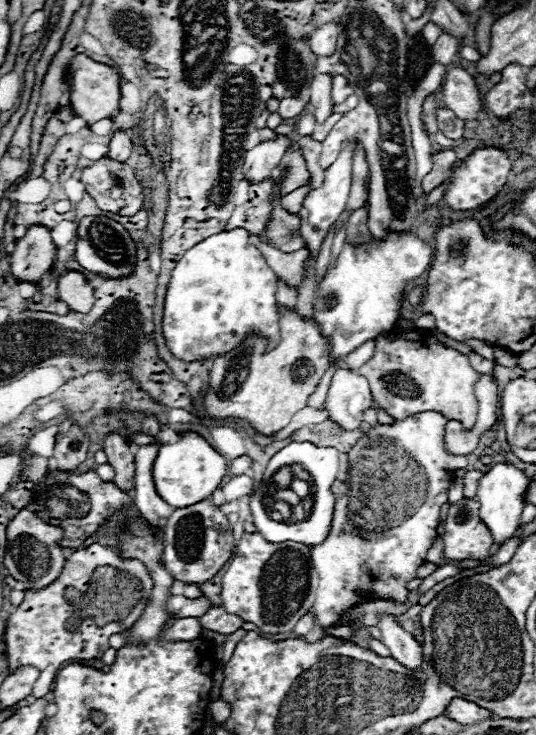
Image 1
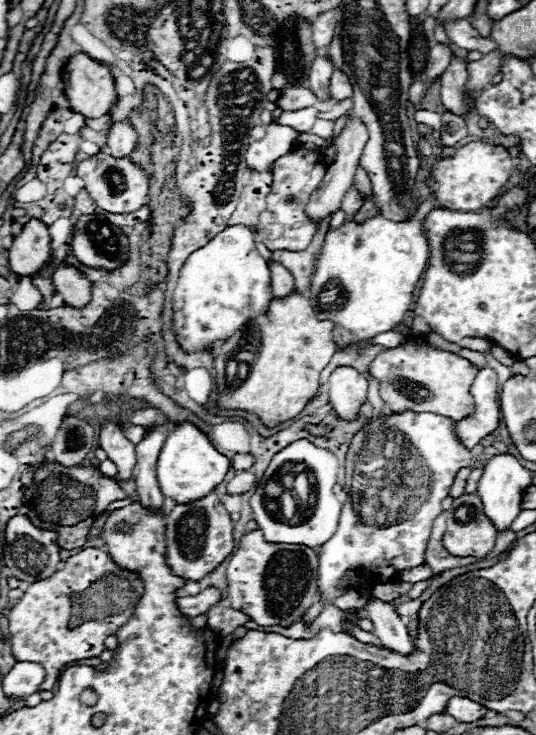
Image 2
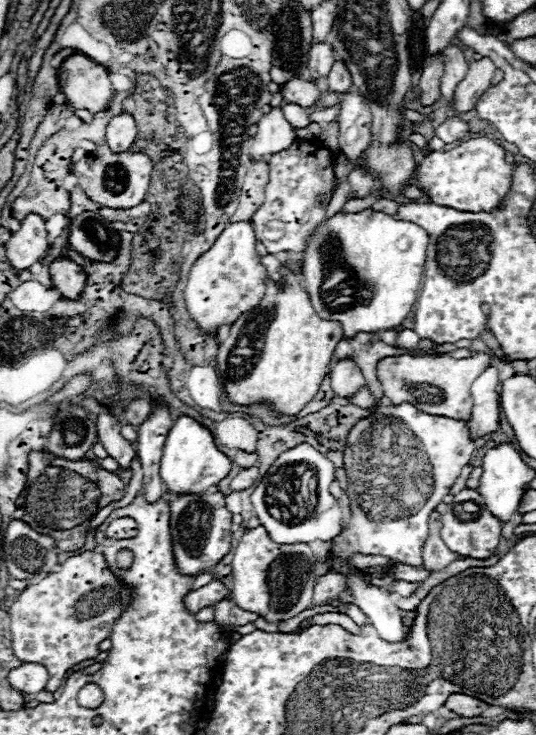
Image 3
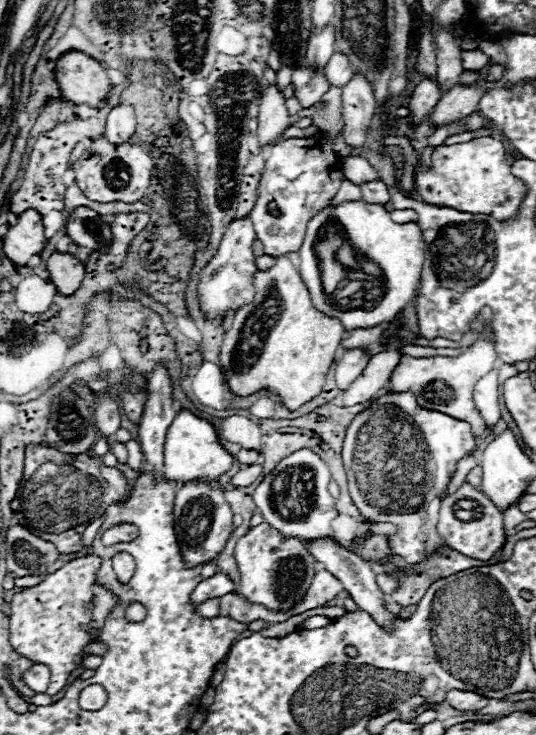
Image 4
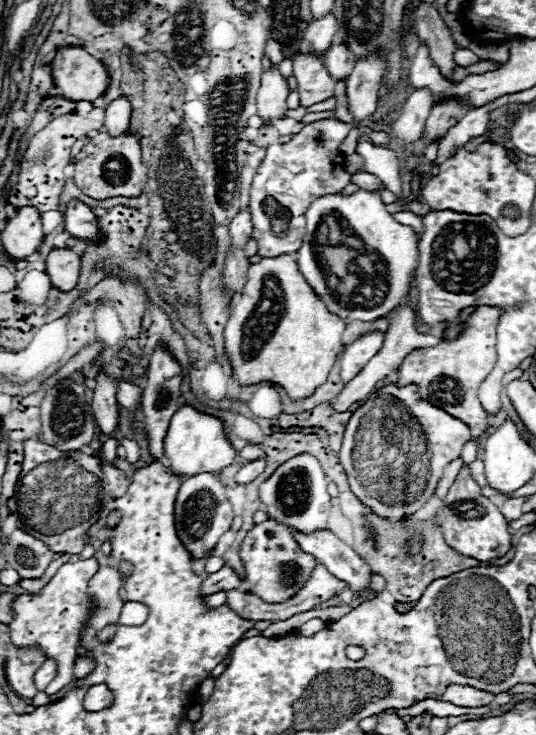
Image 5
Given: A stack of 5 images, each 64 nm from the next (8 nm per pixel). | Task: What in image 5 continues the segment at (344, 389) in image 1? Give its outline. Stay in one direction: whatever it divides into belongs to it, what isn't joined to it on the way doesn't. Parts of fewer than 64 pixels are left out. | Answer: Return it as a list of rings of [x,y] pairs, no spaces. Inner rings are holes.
[[[370,332],[356,338],[344,348],[344,352],[340,354],[340,376],[344,382],[352,380],[366,366],[366,362],[376,356],[376,352],[380,352],[384,336],[384,332]]]

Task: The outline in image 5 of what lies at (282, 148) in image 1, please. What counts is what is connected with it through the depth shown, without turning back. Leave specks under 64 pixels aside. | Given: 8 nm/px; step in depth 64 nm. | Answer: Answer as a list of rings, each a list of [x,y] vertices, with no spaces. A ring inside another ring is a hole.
[[[272,64],[270,70],[262,72],[262,82],[258,90],[258,114],[264,120],[278,120],[286,112],[288,80],[280,74],[278,64]]]

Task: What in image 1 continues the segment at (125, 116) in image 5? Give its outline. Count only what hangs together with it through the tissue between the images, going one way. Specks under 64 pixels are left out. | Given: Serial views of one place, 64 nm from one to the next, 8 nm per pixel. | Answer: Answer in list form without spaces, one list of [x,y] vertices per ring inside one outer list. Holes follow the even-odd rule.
[[[116,130],[110,138],[110,144],[108,144],[108,156],[112,160],[128,160],[130,154],[134,150],[134,138],[124,132],[124,130]]]

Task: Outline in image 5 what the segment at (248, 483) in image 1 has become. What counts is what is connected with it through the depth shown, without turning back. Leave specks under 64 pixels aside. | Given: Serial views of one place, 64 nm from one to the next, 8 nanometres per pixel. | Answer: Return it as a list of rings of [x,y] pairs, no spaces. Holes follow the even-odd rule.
[[[264,458],[246,462],[246,464],[238,470],[236,482],[238,482],[238,484],[248,484],[248,482],[252,482],[254,478],[258,478],[258,476],[264,472],[264,468],[266,468],[266,460],[264,460]]]

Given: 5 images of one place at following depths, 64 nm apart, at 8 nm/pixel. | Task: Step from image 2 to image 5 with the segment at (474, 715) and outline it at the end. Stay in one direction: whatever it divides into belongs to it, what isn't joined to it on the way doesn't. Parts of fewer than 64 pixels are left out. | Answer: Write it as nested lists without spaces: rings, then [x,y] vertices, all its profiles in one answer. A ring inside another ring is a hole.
[[[452,684],[446,688],[442,700],[452,702],[456,706],[464,706],[464,708],[478,708],[478,706],[490,704],[494,700],[494,694],[478,690],[478,688],[468,688],[462,684]]]

